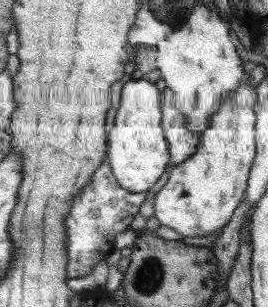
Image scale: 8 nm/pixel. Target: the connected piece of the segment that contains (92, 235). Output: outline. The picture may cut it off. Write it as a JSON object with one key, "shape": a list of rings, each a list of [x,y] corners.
{"shape":[[[104,162],[92,174],[90,184],[74,195],[72,208],[64,218],[66,232],[67,275],[84,277],[92,271],[96,263],[106,259],[113,251],[114,236],[130,229],[132,217],[138,213],[140,203],[145,201],[146,192],[132,194],[120,188],[112,176],[111,168]]]}

